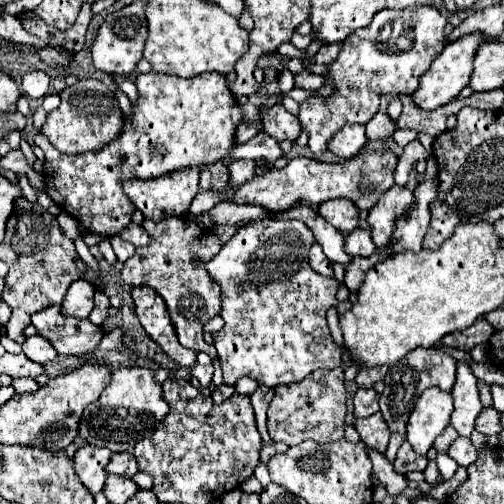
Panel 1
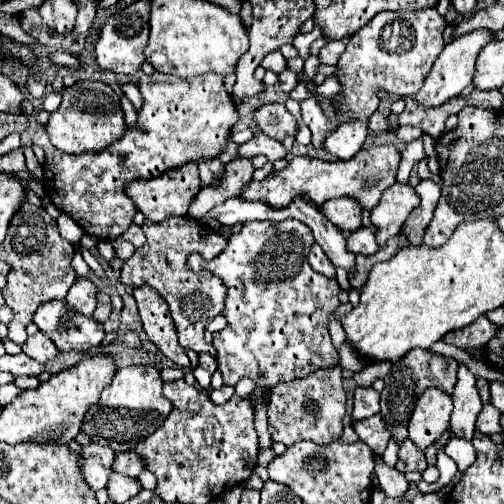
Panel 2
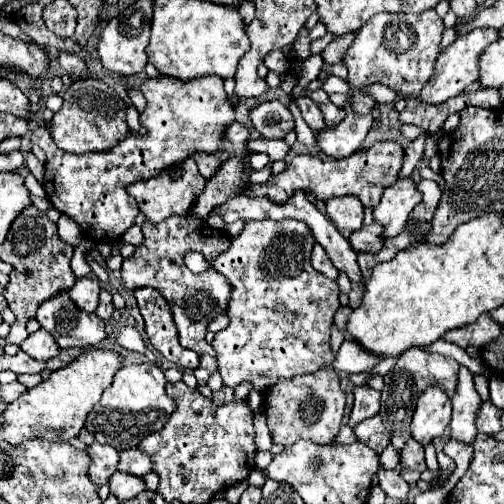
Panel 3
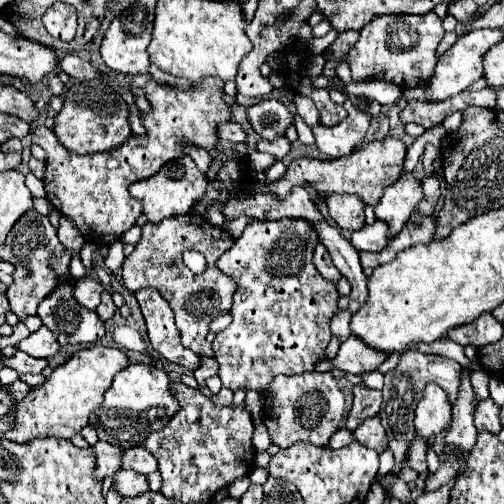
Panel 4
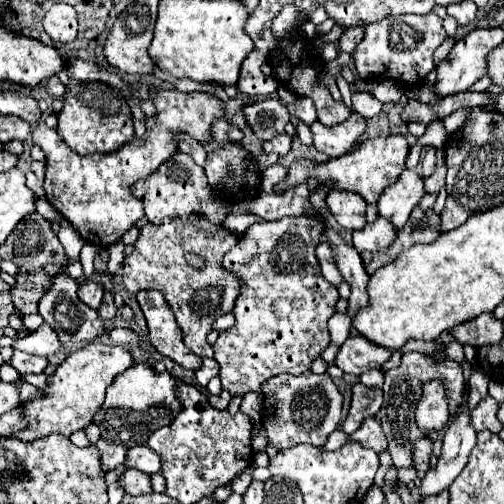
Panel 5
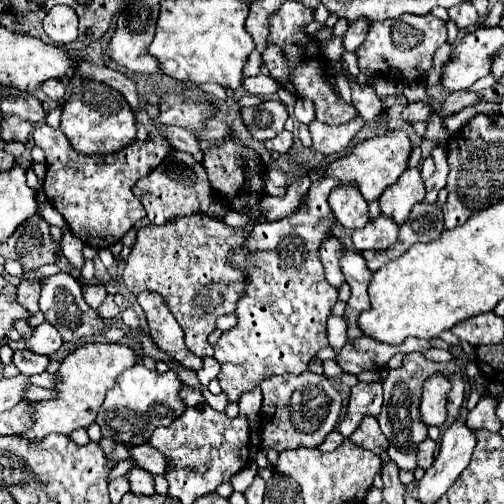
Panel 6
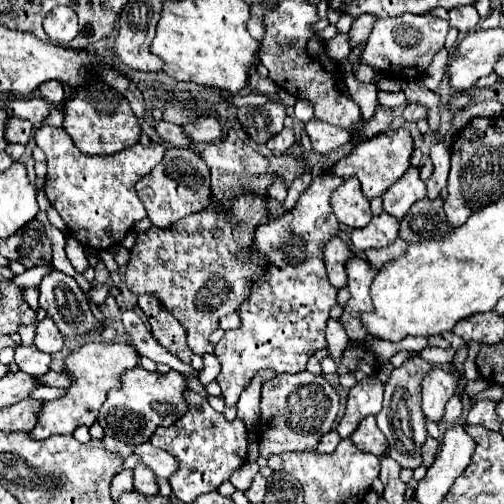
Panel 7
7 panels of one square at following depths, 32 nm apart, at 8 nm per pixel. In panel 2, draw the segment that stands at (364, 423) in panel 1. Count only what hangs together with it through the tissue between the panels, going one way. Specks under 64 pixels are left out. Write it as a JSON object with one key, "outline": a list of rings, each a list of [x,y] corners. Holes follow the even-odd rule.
{"outline":[[[380,414],[366,418],[366,420],[358,420],[354,424],[354,430],[360,436],[360,440],[372,448],[374,454],[382,454],[386,450],[386,444],[390,440],[390,432],[388,432],[386,424],[382,422]]]}

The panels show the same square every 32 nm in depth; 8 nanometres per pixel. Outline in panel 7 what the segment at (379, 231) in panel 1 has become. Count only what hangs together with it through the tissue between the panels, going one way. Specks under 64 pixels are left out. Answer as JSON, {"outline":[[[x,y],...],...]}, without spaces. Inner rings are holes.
{"outline":[[[408,168],[408,172],[382,194],[382,208],[398,222],[408,214],[410,206],[426,196],[426,184],[420,180],[418,168]]]}

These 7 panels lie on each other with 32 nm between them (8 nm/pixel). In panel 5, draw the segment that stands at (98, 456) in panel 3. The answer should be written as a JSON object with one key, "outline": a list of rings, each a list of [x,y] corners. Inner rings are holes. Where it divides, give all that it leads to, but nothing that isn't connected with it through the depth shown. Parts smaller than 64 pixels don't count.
{"outline":[[[98,440],[96,446],[98,446],[100,460],[104,464],[104,472],[106,474],[112,472],[112,470],[116,470],[124,462],[124,454],[126,454],[126,448],[124,446],[114,444],[114,442],[108,442],[108,440]]]}

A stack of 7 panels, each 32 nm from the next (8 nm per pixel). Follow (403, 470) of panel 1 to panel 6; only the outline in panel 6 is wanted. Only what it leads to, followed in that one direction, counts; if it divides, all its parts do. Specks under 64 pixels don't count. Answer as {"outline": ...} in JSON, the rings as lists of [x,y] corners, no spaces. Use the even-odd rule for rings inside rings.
{"outline":[[[426,438],[424,442],[418,444],[418,468],[422,470],[428,470],[432,466],[432,458],[434,458],[434,448],[436,448],[436,442]]]}

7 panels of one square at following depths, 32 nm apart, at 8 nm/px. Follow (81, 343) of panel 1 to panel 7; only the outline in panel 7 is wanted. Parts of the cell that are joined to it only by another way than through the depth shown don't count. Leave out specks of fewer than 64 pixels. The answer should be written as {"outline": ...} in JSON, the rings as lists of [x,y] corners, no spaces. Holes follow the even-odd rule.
{"outline":[[[58,270],[48,274],[40,284],[40,308],[46,310],[46,316],[54,320],[66,340],[102,328],[78,282]]]}

